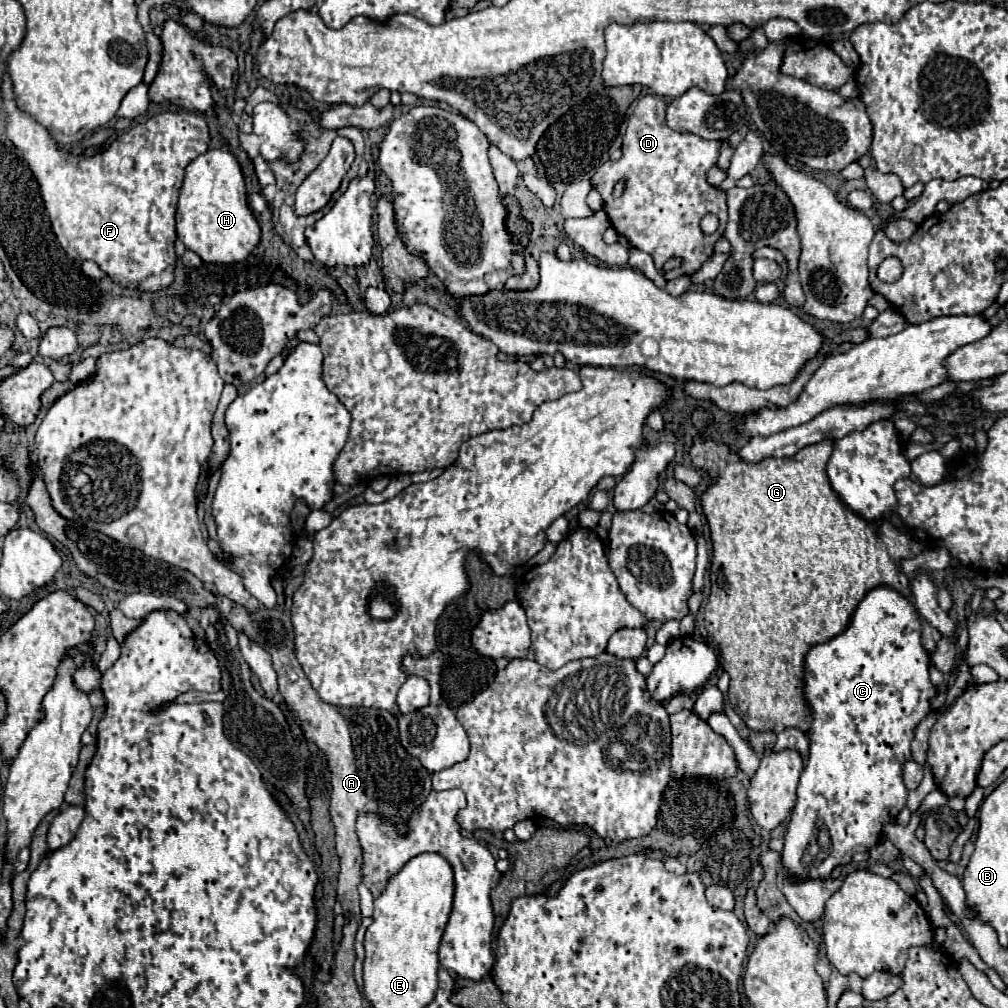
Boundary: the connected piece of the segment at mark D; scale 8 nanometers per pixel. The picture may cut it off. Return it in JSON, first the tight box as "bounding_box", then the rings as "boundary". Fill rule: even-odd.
{"bounding_box":[591,95,727,281],"boundary":[[[645,95],[637,101],[623,137],[623,157],[603,163],[591,177],[591,185],[601,193],[603,209],[613,229],[623,235],[631,247],[651,255],[659,271],[669,257],[683,259],[679,269],[661,271],[663,277],[671,281],[681,275],[693,275],[713,255],[717,239],[725,233],[727,203],[725,191],[707,183],[707,171],[717,163],[721,143],[669,129],[665,109],[667,103],[657,95]],[[619,179],[627,179],[627,189],[615,199],[613,185]],[[705,213],[719,217],[719,229],[713,235],[705,235],[699,229],[699,221]]]}

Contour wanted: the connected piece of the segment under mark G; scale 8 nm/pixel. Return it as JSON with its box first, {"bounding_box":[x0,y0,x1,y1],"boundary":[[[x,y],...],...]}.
{"bounding_box":[689,435,923,733],"boundary":[[[707,435],[705,437],[695,437],[693,439],[693,445],[689,449],[689,457],[691,457],[693,467],[705,471],[711,477],[711,485],[701,493],[701,507],[703,507],[703,513],[707,517],[707,523],[709,523],[709,529],[711,529],[711,541],[713,541],[711,595],[709,595],[709,601],[705,605],[705,629],[717,641],[719,651],[721,651],[721,657],[723,657],[723,669],[731,677],[729,691],[727,691],[729,701],[731,701],[733,709],[739,713],[739,717],[753,731],[773,731],[773,733],[781,733],[787,727],[795,727],[795,729],[801,729],[801,731],[809,731],[809,727],[811,727],[811,711],[809,711],[809,707],[805,703],[805,697],[803,697],[805,653],[809,651],[809,647],[815,645],[815,643],[825,643],[831,637],[839,635],[847,627],[853,611],[857,609],[857,605],[861,603],[861,599],[865,597],[865,593],[869,589],[877,587],[877,585],[889,585],[889,587],[897,589],[901,595],[911,597],[909,581],[907,581],[907,577],[905,577],[899,561],[905,559],[905,557],[915,557],[917,553],[923,551],[923,545],[915,537],[901,535],[893,527],[893,523],[889,519],[865,521],[861,515],[857,515],[855,511],[851,511],[841,501],[837,497],[837,493],[831,489],[829,477],[825,473],[825,465],[829,461],[831,453],[833,453],[833,443],[829,443],[829,439],[825,439],[821,443],[813,443],[813,445],[803,447],[801,451],[797,451],[793,457],[787,457],[787,459],[767,457],[767,459],[763,459],[759,463],[747,463],[735,451],[731,451],[729,445],[719,445],[719,443],[715,443]]]}

